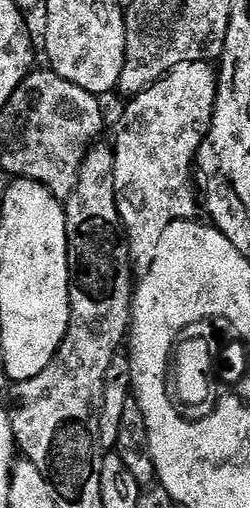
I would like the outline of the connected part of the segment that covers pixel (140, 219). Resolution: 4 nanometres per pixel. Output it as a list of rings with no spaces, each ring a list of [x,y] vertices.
[[[210,61],[177,64],[177,68],[169,71],[164,78],[158,78],[152,86],[134,95],[115,126],[115,203],[126,249],[127,246],[131,249],[129,265],[136,275],[147,274],[153,268],[157,244],[169,224],[196,217],[197,182],[193,177],[195,155],[199,153],[199,145],[205,141],[211,127],[218,87],[217,70]]]

